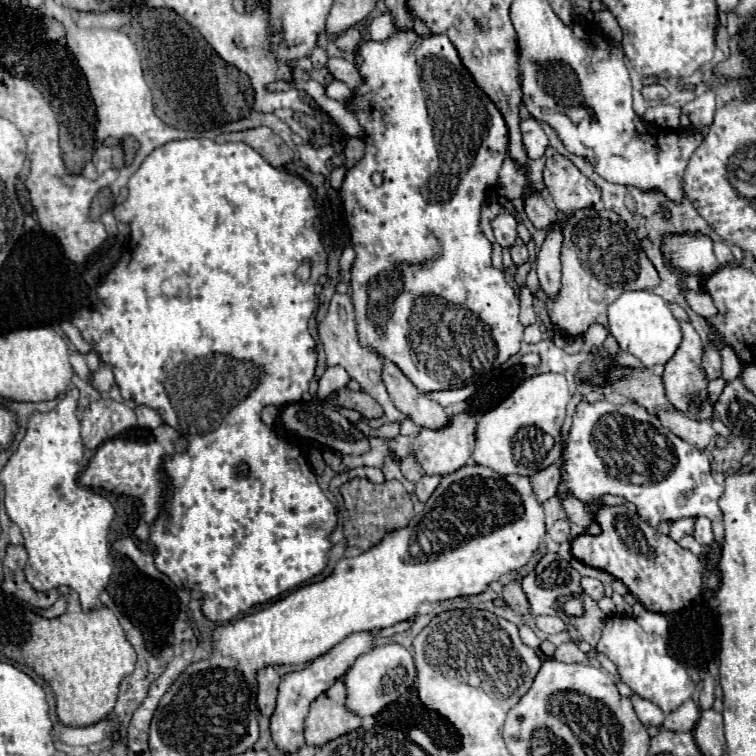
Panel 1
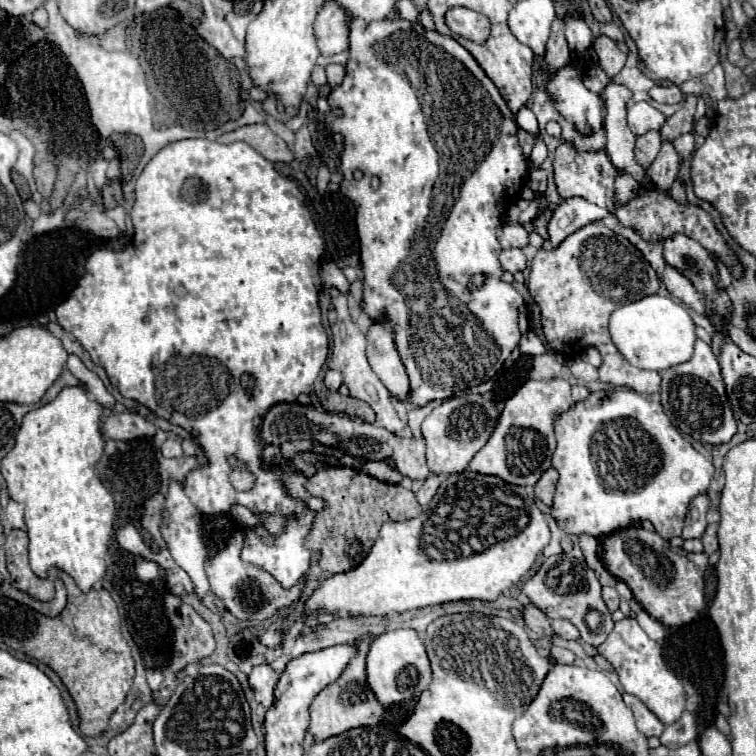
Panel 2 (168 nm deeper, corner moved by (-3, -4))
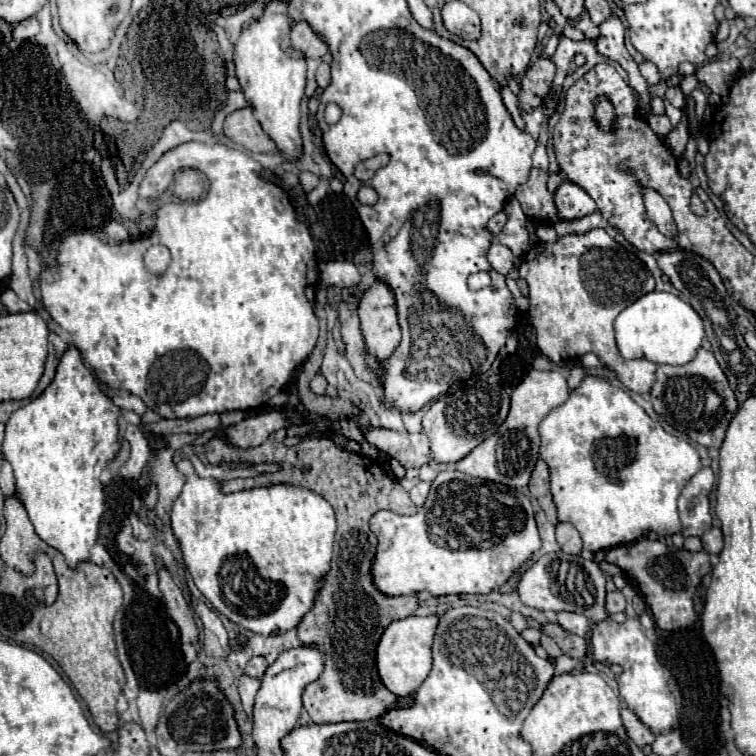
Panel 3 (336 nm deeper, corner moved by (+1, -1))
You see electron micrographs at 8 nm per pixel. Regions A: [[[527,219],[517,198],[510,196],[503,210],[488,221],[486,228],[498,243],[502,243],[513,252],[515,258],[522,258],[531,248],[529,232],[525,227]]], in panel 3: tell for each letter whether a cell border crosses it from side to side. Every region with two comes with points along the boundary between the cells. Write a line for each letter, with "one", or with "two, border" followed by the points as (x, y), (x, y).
A: two, border (503, 210), (506, 220), (495, 238)

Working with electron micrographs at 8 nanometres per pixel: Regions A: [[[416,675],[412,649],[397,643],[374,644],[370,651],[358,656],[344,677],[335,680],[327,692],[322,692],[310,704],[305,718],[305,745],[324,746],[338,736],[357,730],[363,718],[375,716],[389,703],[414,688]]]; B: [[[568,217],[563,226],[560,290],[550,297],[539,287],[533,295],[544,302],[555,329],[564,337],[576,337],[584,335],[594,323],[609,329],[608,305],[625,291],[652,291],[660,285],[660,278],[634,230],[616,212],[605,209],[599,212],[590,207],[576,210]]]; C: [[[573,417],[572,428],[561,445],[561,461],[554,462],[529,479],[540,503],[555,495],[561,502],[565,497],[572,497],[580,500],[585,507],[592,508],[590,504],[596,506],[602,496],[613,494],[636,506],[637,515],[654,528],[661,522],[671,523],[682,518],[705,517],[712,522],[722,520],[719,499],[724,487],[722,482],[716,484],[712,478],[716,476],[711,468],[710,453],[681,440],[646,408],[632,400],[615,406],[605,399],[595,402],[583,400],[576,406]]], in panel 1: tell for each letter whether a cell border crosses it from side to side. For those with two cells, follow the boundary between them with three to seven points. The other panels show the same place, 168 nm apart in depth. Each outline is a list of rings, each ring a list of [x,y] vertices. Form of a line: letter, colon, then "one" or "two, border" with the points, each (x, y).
A: two, border (343, 677), (346, 689), (344, 703), (350, 710), (362, 718)
B: one
C: two, border (560, 462), (560, 481), (557, 485), (556, 494)

